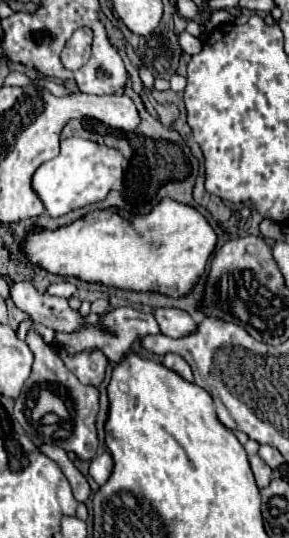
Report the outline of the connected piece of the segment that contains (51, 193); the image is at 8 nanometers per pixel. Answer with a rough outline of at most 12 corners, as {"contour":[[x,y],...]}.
{"contour":[[84,138],[62,140],[32,186],[58,218],[102,200],[126,160]]}

